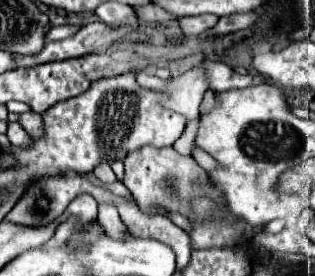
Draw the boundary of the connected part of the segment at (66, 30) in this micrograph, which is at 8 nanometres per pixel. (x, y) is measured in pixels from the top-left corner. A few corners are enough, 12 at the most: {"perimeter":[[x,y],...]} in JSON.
{"perimeter":[[81,26],[51,28],[46,41],[63,40],[73,36]]}

